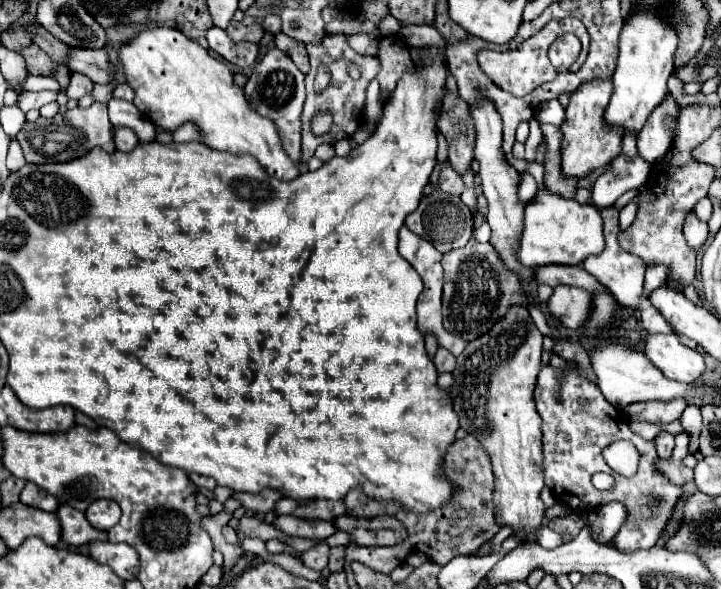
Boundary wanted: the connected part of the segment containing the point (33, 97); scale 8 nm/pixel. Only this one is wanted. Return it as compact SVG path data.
M39 91L39 93L23 93L17 99L17 105L27 113L29 109L41 109L45 103L51 103L57 99L55 91Z

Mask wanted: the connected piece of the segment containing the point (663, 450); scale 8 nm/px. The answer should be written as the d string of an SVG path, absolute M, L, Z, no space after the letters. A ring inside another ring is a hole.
M659 433L657 439L655 439L655 443L657 443L657 455L659 455L661 459L671 457L671 451L673 451L673 435L669 435L669 433Z

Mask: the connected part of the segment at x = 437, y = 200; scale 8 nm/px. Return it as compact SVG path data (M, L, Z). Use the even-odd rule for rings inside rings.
M435 189L429 197L421 199L419 207L405 219L405 225L411 227L413 233L431 241L435 245L435 249L441 253L459 249L473 237L473 215L471 215L469 207L459 197L443 193L439 189Z

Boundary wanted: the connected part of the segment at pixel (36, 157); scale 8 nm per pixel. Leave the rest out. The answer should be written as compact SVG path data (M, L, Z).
M95 103L89 109L69 109L67 113L57 113L51 119L39 117L35 123L25 123L15 137L23 149L27 163L63 163L89 153L93 147L101 147L107 153L115 151L113 145L113 125L107 119L107 105Z

